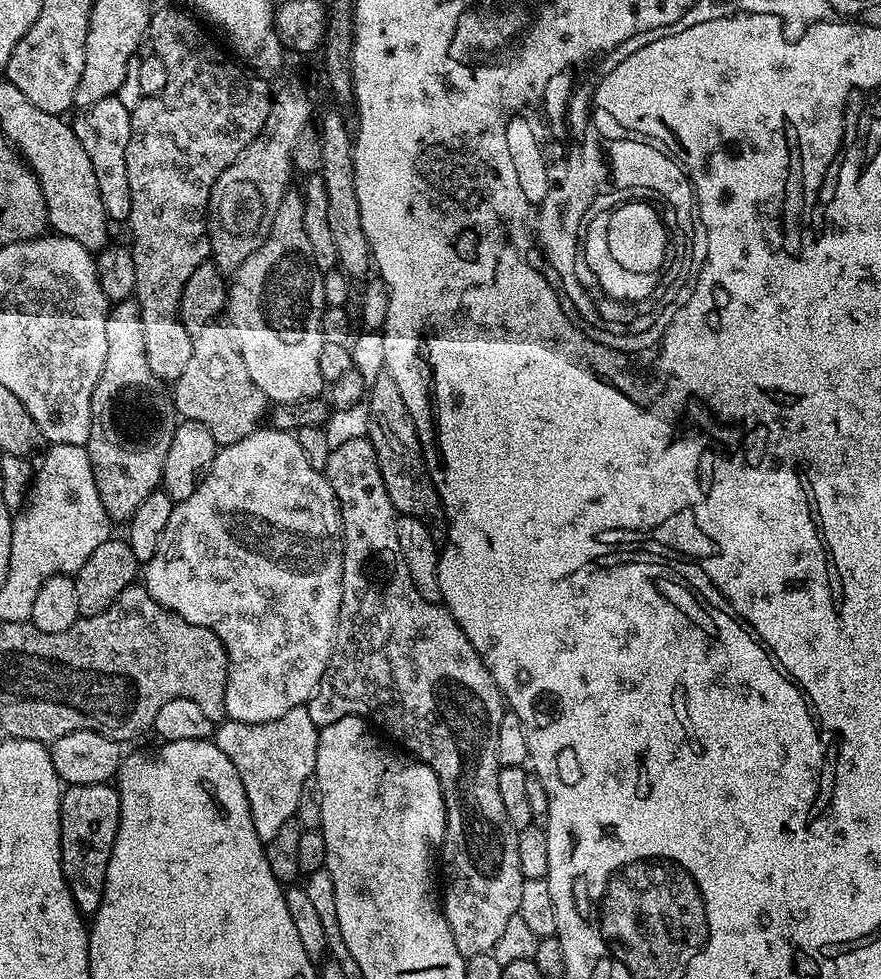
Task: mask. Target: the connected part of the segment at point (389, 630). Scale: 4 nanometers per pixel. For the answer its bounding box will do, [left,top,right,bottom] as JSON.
[307,436,524,957]

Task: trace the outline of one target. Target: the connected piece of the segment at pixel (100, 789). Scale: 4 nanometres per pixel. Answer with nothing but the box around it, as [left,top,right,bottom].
[58,783,120,918]

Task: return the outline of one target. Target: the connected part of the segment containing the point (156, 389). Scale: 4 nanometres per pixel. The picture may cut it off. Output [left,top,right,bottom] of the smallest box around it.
[86,298,178,522]

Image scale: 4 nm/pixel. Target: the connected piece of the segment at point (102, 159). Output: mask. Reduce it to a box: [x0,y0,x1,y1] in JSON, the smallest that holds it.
[71,95,132,221]

